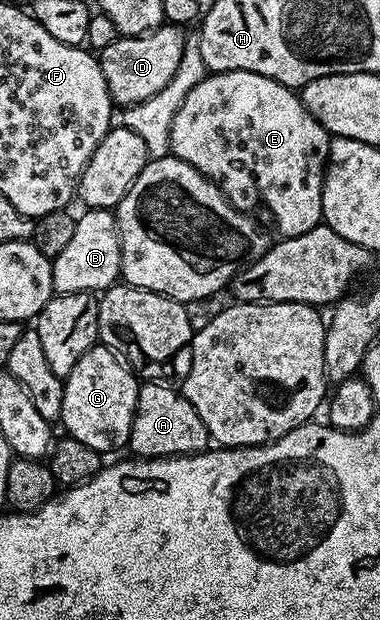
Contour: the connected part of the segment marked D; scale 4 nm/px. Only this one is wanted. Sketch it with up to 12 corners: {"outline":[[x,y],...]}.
{"outline":[[162,24],[100,51],[118,107],[167,88],[186,31]]}

